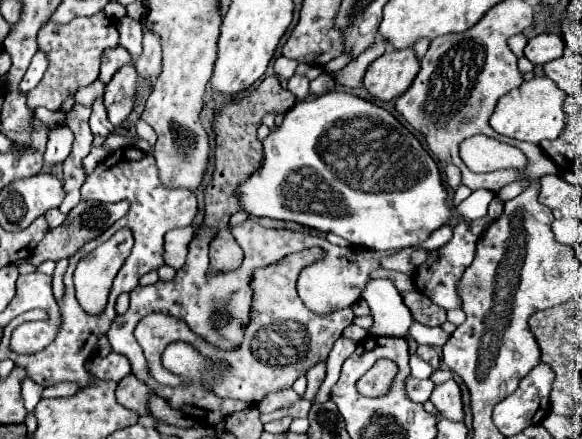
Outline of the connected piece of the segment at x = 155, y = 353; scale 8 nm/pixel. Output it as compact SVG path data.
M164 313L146 315L138 323L134 335L136 335L140 347L144 349L144 357L146 357L150 375L160 385L174 385L176 387L176 383L180 383L180 379L176 379L176 375L172 375L170 371L164 371L164 365L160 363L164 347L168 343L172 343L174 339L188 339L188 343L196 343L196 347L200 347L200 351L204 351L212 357L220 351L214 345L206 343L200 335L196 335L184 321L180 321L172 315L164 315Z

